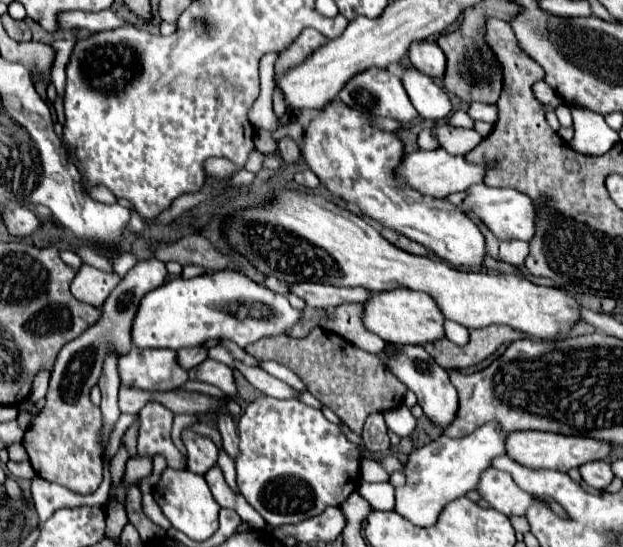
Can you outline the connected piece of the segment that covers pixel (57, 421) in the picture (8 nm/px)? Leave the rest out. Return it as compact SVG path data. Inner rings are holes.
M158 259L138 261L138 265L130 269L128 275L124 275L120 285L104 301L98 323L86 329L76 341L70 341L62 347L52 369L46 405L40 411L40 415L32 421L22 441L30 457L32 469L42 479L64 485L70 491L76 491L80 495L90 495L100 487L102 453L104 453L102 413L96 405L92 405L90 389L98 383L106 351L114 351L122 355L132 347L130 325L134 321L134 313L138 311L140 299L150 289L156 289L158 285L162 285L166 275L168 275L166 263Z

